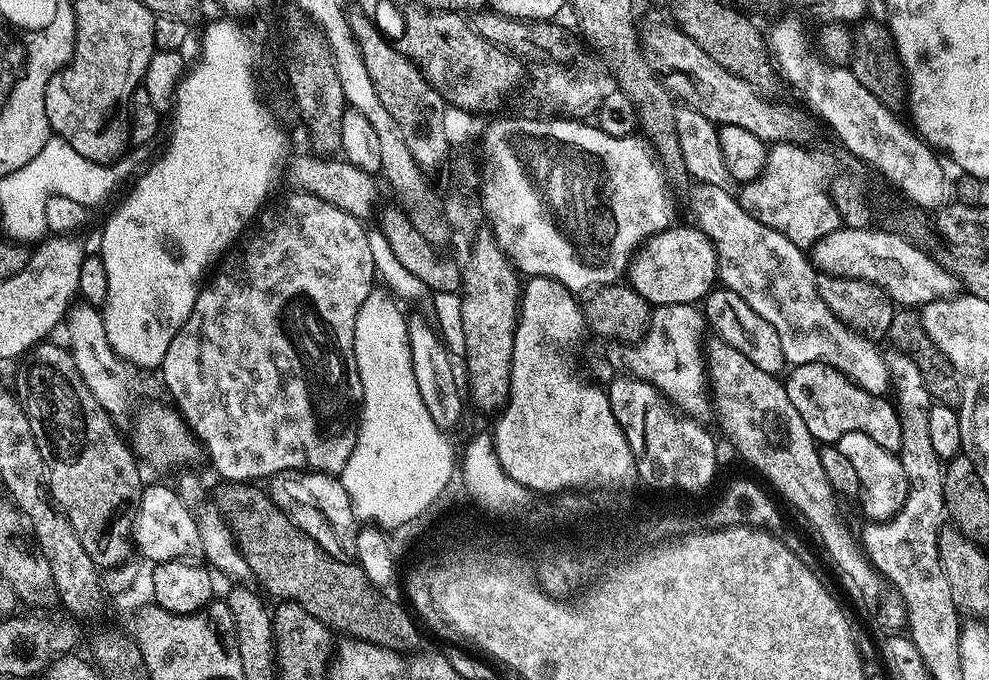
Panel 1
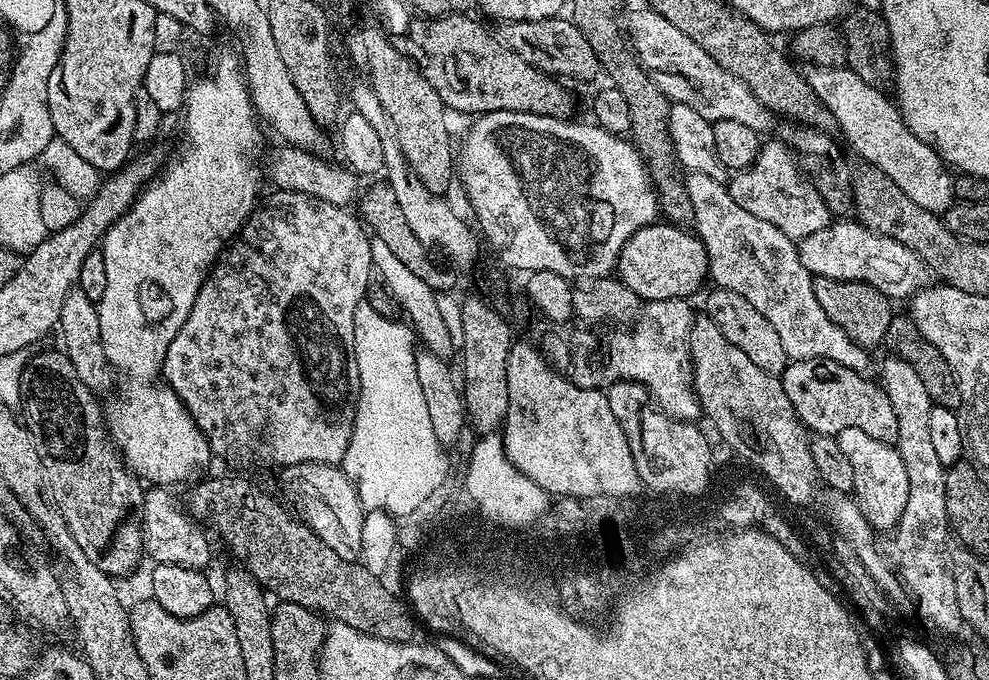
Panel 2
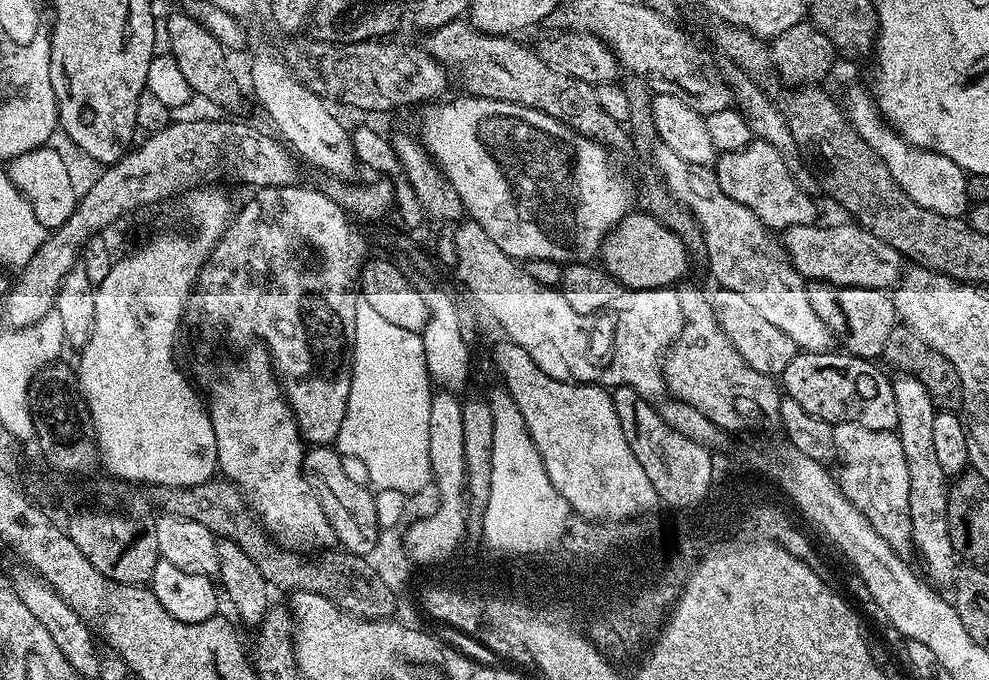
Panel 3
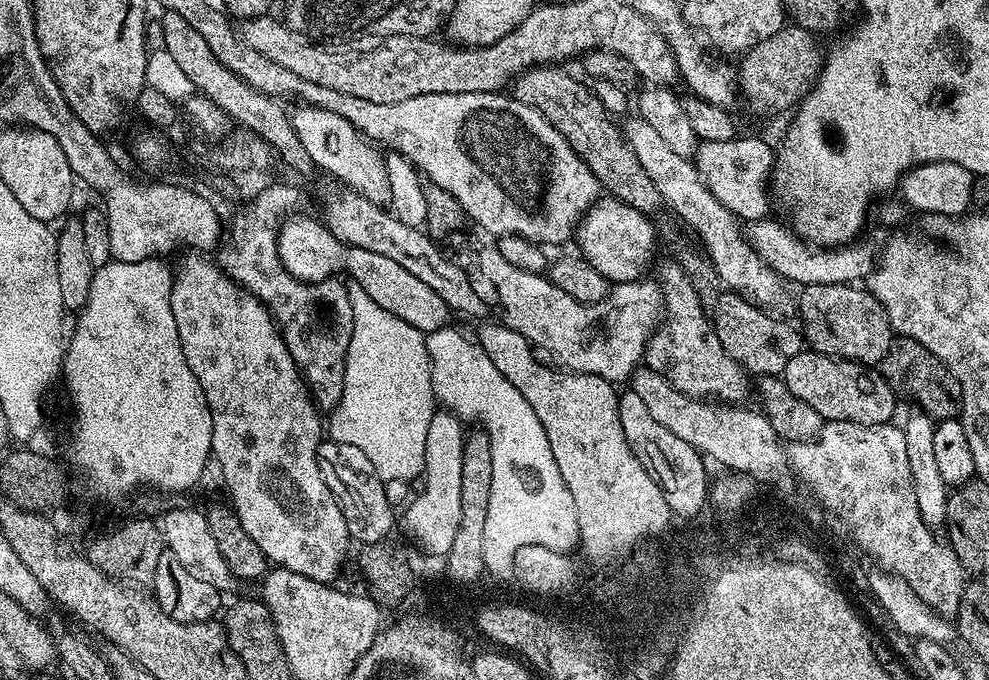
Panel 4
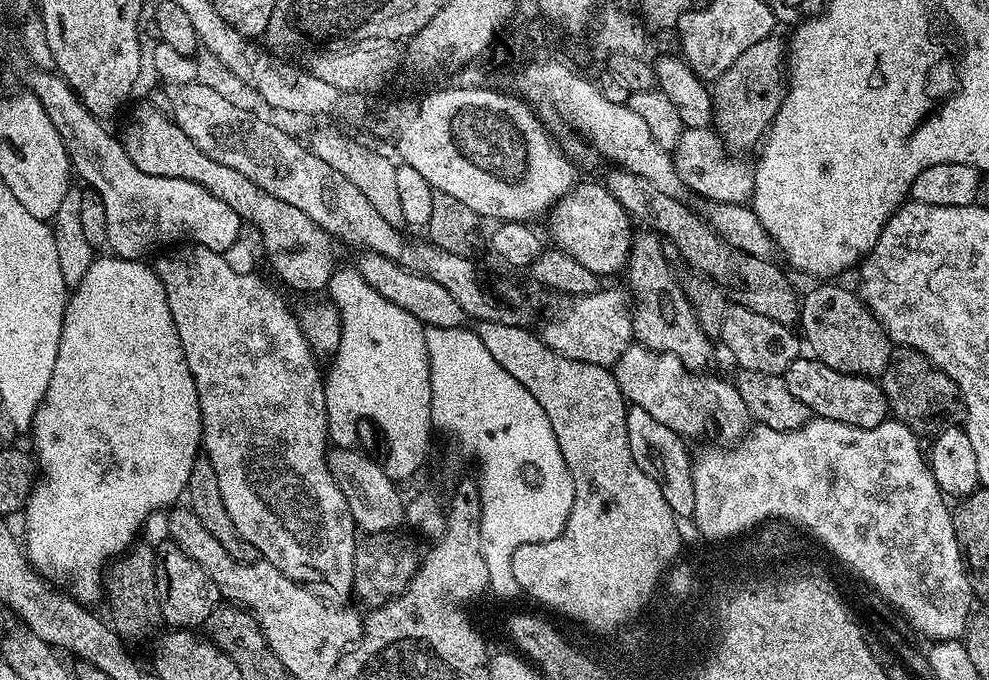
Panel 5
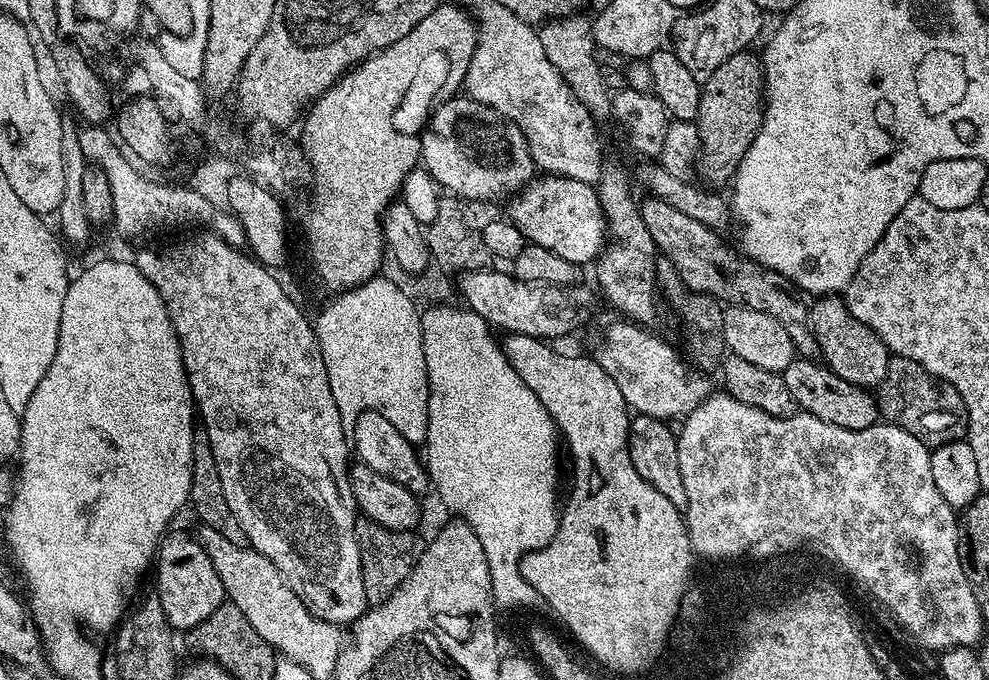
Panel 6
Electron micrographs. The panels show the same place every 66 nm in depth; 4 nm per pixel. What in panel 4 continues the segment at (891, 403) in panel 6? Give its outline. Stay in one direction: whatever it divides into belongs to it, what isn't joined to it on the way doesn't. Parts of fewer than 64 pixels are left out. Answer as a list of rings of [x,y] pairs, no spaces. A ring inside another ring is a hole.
[[[896,336],[886,350],[886,358],[878,365],[880,375],[886,378],[897,397],[913,396],[919,407],[933,422],[955,420],[963,413],[964,395],[958,378],[922,342],[914,342],[909,336]]]

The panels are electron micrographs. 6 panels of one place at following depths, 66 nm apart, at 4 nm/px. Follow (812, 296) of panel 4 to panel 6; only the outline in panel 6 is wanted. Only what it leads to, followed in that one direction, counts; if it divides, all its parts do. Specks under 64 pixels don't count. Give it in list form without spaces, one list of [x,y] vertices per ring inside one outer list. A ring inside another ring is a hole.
[[[829,294],[813,299],[810,304],[810,319],[814,338],[820,347],[823,363],[838,378],[846,378],[846,382],[854,382],[854,386],[869,390],[879,389],[882,378],[886,378],[886,366],[890,355],[888,348],[850,310],[845,306],[839,295]]]

